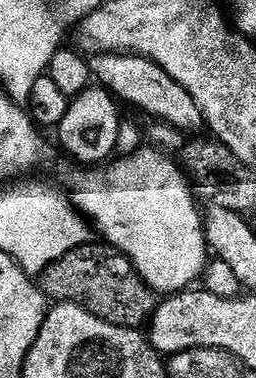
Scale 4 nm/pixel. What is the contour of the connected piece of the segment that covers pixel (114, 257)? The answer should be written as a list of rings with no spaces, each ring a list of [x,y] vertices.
[[[85,247],[66,254],[39,274],[38,284],[52,303],[80,305],[111,325],[123,329],[140,329],[151,318],[158,304],[157,294],[140,278],[132,260],[119,249]]]

